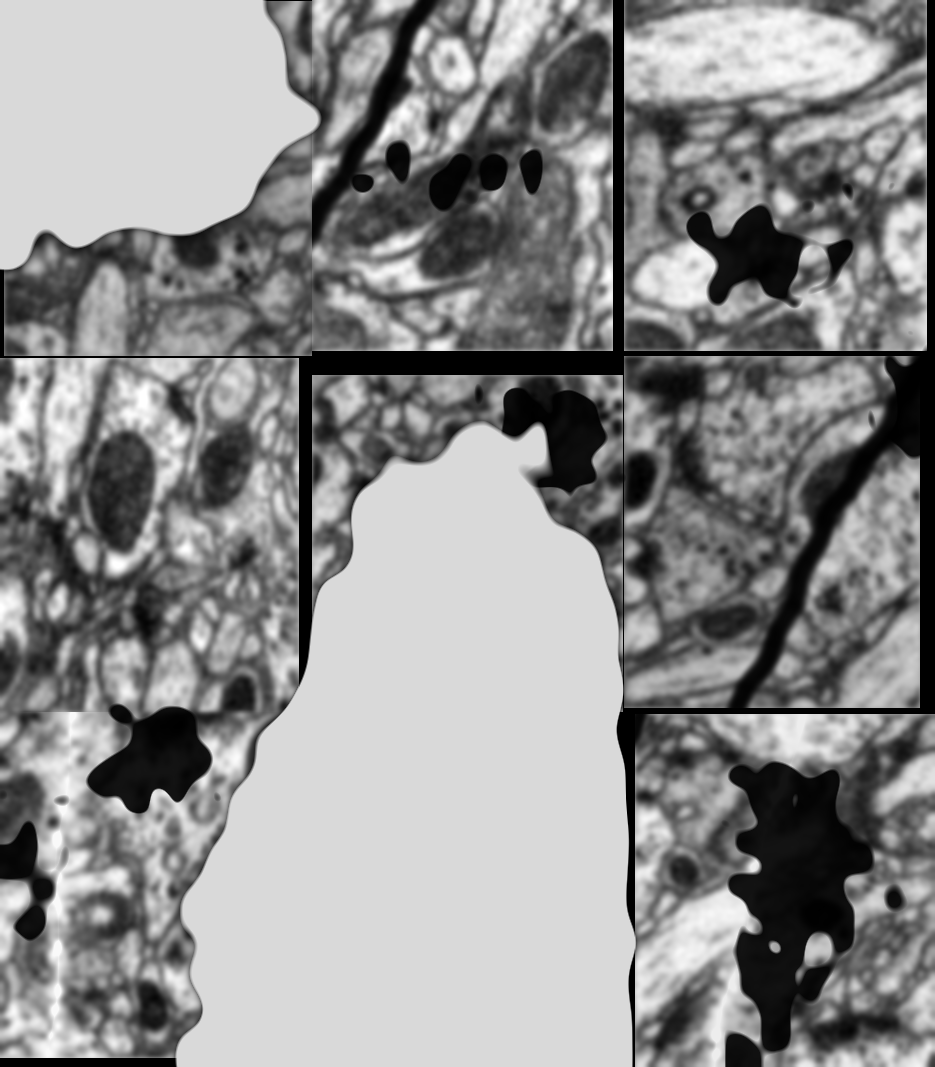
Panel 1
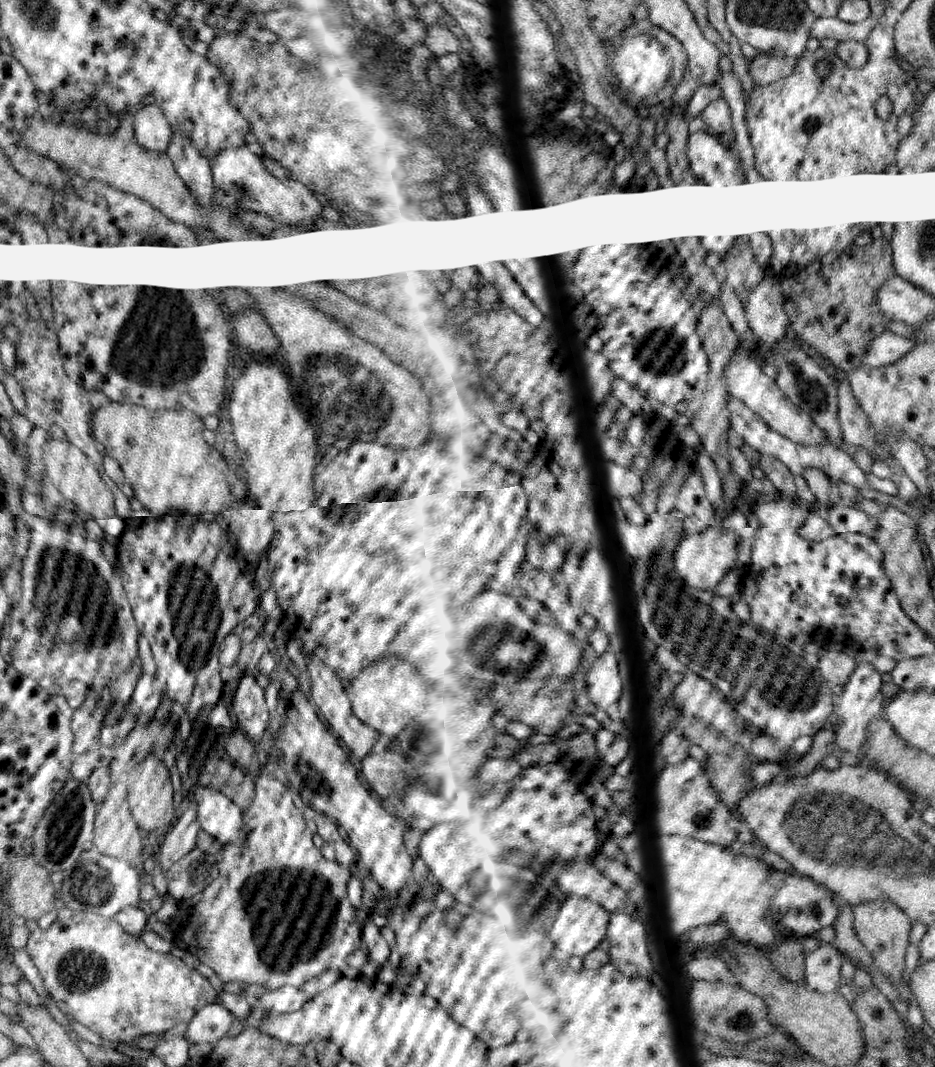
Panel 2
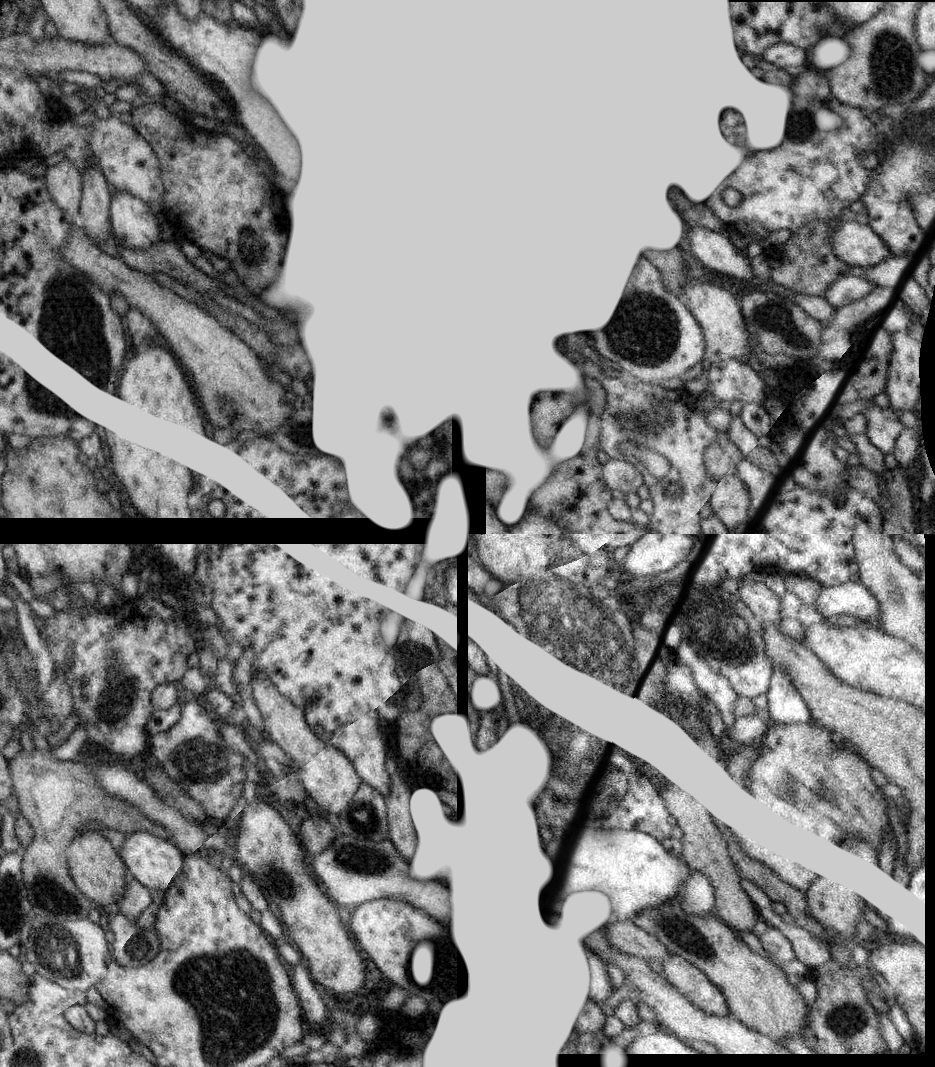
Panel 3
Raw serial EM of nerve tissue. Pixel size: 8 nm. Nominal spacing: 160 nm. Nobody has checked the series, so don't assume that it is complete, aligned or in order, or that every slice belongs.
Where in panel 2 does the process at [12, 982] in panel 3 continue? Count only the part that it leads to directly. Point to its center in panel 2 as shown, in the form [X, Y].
[30, 890]

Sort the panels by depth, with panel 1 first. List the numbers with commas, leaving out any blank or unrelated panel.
1, 2, 3

